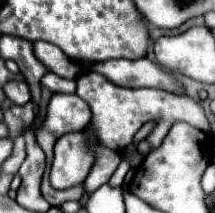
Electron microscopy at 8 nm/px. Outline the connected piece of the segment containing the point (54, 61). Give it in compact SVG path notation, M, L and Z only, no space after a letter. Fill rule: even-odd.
M35 41L33 43L33 53L35 57L39 57L47 69L63 79L75 79L77 77L77 71L75 71L75 63L71 63L55 45L51 43L45 43L45 41ZM73 65L73 67L71 67Z

